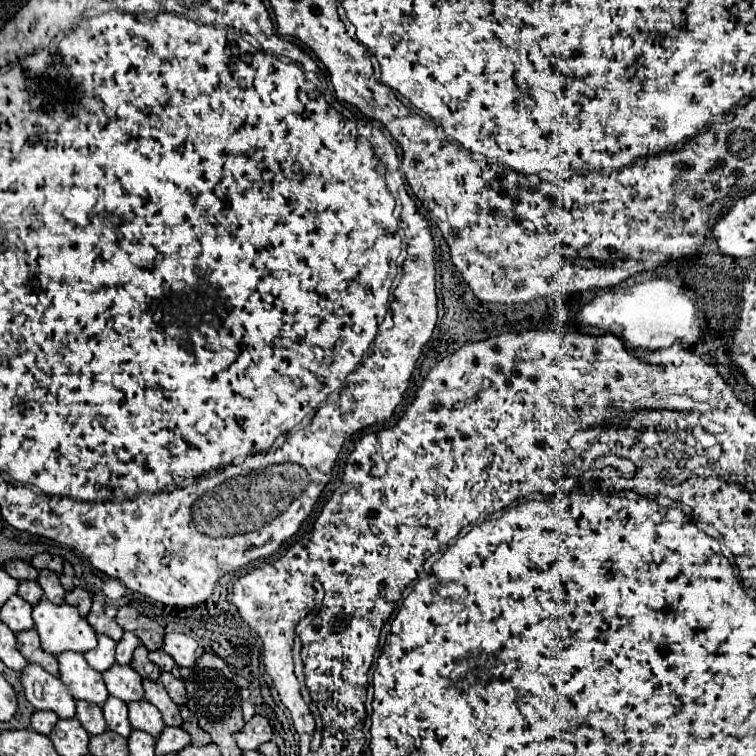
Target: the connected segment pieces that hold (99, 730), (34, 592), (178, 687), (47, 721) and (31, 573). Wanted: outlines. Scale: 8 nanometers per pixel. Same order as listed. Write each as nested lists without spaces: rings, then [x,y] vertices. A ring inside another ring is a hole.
[[[77,702],[77,714],[75,718],[83,724],[83,728],[97,736],[97,734],[103,734],[107,730],[107,724],[105,724],[105,718],[103,718],[103,710],[91,702]]]
[[[21,582],[17,596],[27,600],[31,606],[35,606],[43,598],[43,588],[37,582]]]
[[[163,672],[159,682],[165,686],[165,690],[171,694],[171,698],[179,704],[179,706],[185,706],[187,704],[187,696],[185,696],[185,684],[177,678],[173,678],[169,672]]]
[[[37,710],[37,712],[31,716],[31,728],[33,728],[35,732],[39,732],[39,734],[49,736],[51,730],[53,730],[53,726],[57,724],[57,720],[59,720],[57,714],[47,712],[47,710]]]
[[[9,560],[5,562],[3,568],[17,580],[37,580],[39,578],[39,572],[29,562],[23,562],[23,560]]]

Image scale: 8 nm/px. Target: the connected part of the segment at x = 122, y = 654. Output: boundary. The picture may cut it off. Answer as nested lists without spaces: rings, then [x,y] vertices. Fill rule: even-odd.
[[[125,632],[121,642],[117,642],[117,662],[119,664],[131,664],[135,648],[141,644],[141,640],[133,632]]]

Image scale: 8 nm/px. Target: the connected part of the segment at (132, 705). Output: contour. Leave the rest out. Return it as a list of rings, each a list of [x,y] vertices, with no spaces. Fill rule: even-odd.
[[[129,702],[129,720],[135,730],[143,730],[155,738],[161,736],[165,722],[161,718],[161,712],[151,702]]]

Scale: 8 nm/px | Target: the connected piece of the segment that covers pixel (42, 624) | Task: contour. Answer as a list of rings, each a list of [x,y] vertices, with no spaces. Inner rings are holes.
[[[41,600],[33,608],[35,630],[41,636],[41,646],[59,656],[61,652],[89,652],[97,646],[97,634],[85,618],[79,616],[75,606],[53,606],[49,600]]]

